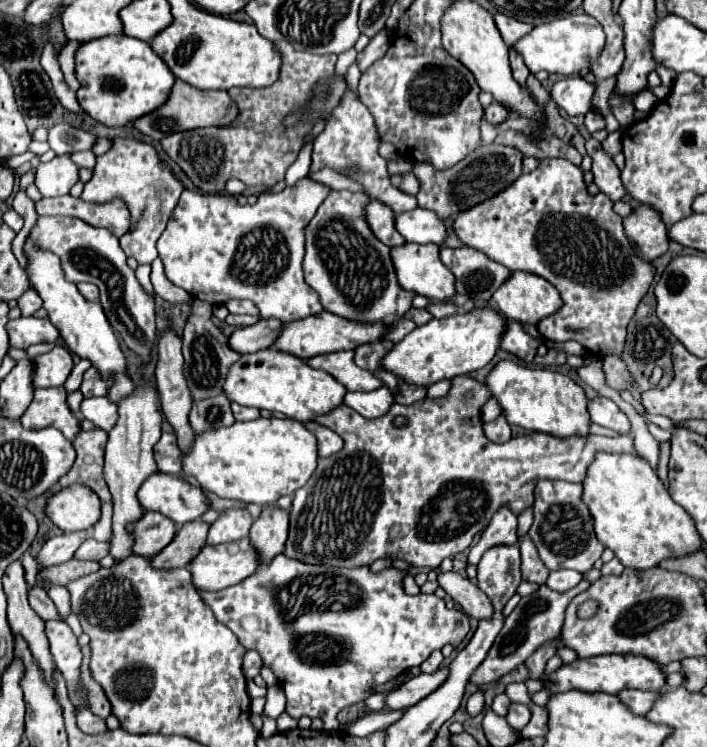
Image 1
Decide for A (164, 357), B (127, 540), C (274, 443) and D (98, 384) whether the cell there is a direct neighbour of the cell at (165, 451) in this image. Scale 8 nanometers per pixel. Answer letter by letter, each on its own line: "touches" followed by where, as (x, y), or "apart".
A: touches (177, 441)
B: touches (153, 454)
C: touches (180, 462)
D: apart

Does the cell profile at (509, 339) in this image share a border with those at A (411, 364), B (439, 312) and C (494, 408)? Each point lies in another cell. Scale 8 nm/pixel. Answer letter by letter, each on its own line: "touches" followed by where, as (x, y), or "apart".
A: touches (501, 334)
B: apart
C: apart

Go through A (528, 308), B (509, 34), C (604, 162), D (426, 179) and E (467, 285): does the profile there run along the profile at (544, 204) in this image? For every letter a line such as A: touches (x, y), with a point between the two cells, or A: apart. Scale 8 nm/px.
A: touches (549, 283)
B: apart
C: touches (606, 196)
D: touches (488, 197)
E: touches (488, 257)

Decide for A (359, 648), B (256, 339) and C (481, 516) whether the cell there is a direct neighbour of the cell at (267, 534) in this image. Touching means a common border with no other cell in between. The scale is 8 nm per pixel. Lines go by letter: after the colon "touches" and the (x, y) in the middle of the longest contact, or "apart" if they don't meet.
A: touches (272, 557)
B: apart
C: touches (288, 531)

